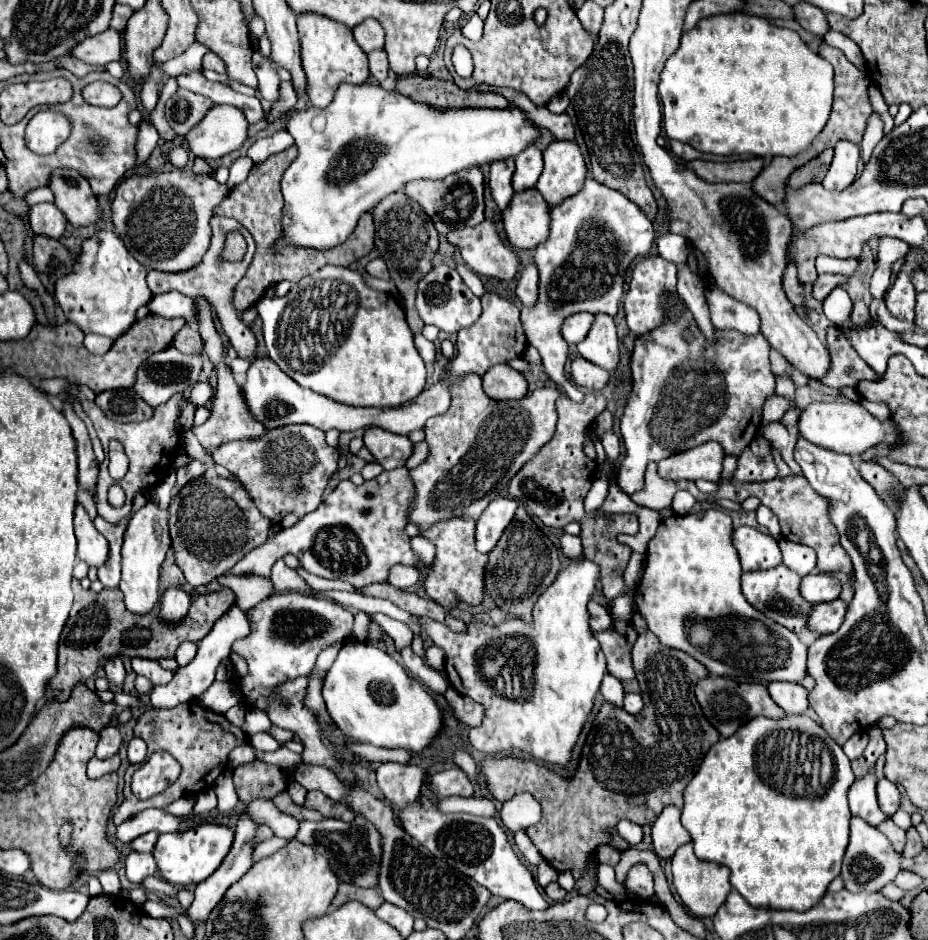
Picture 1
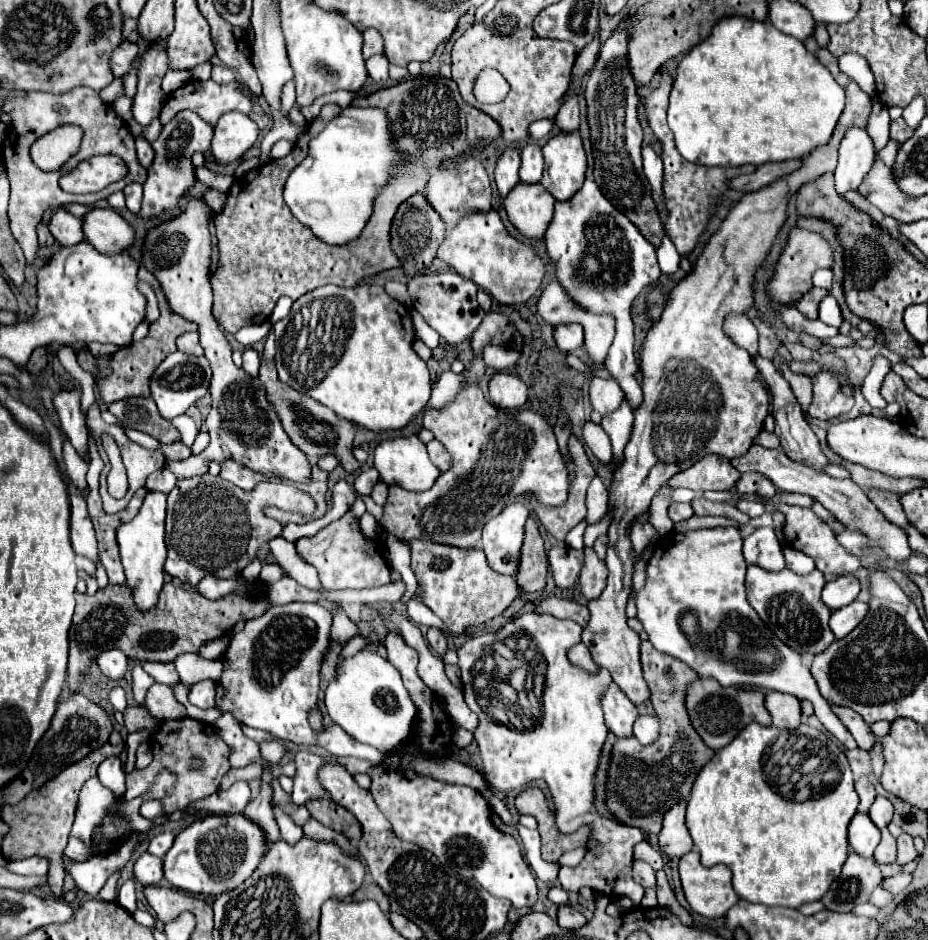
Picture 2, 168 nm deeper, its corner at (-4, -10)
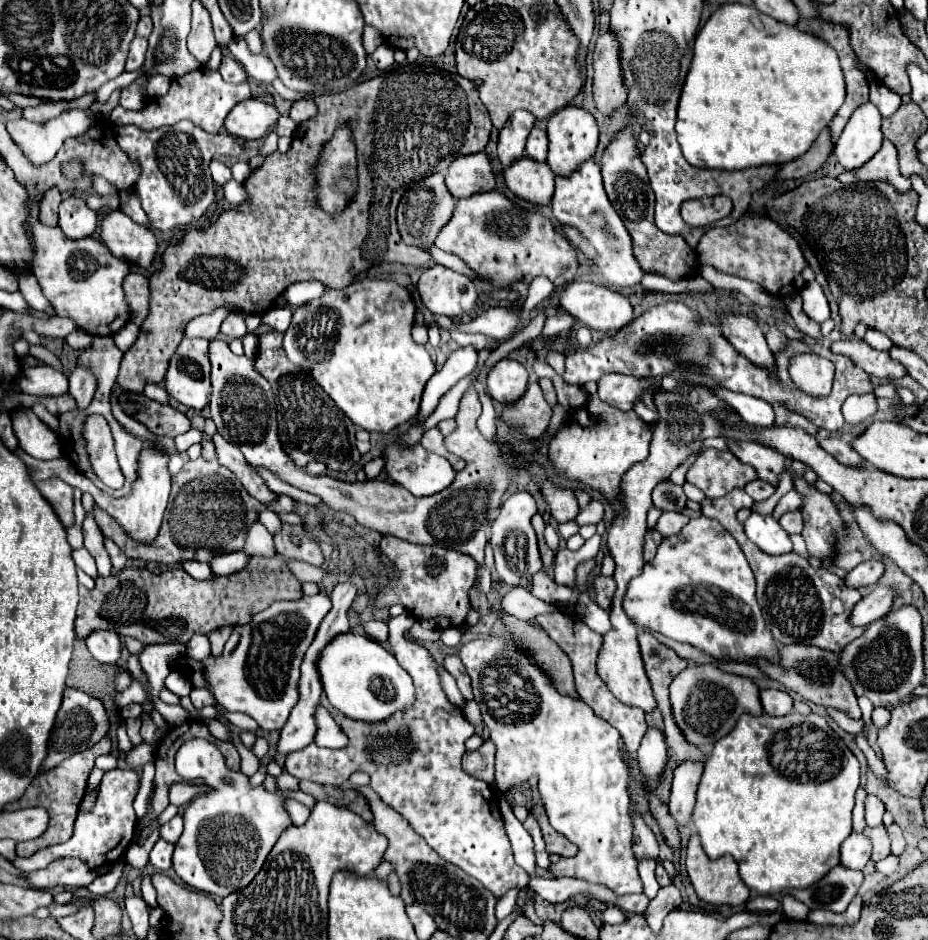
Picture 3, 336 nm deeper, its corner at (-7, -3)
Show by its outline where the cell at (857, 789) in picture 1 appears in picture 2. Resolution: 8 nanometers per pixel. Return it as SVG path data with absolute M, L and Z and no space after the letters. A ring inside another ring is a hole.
M856 814L848 826L848 844L862 858L872 858L876 846L880 842L880 830L872 826L868 814Z

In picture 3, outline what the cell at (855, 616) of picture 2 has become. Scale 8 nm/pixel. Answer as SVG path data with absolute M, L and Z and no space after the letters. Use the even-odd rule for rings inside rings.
M877 585L869 595L865 595L851 611L851 625L861 627L879 617L883 617L893 603L893 589Z

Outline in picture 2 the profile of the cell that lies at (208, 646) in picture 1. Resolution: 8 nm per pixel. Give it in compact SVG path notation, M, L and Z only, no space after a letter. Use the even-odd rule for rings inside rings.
M202 680L192 686L190 690L190 704L198 708L212 708L214 706L214 682L212 680Z

